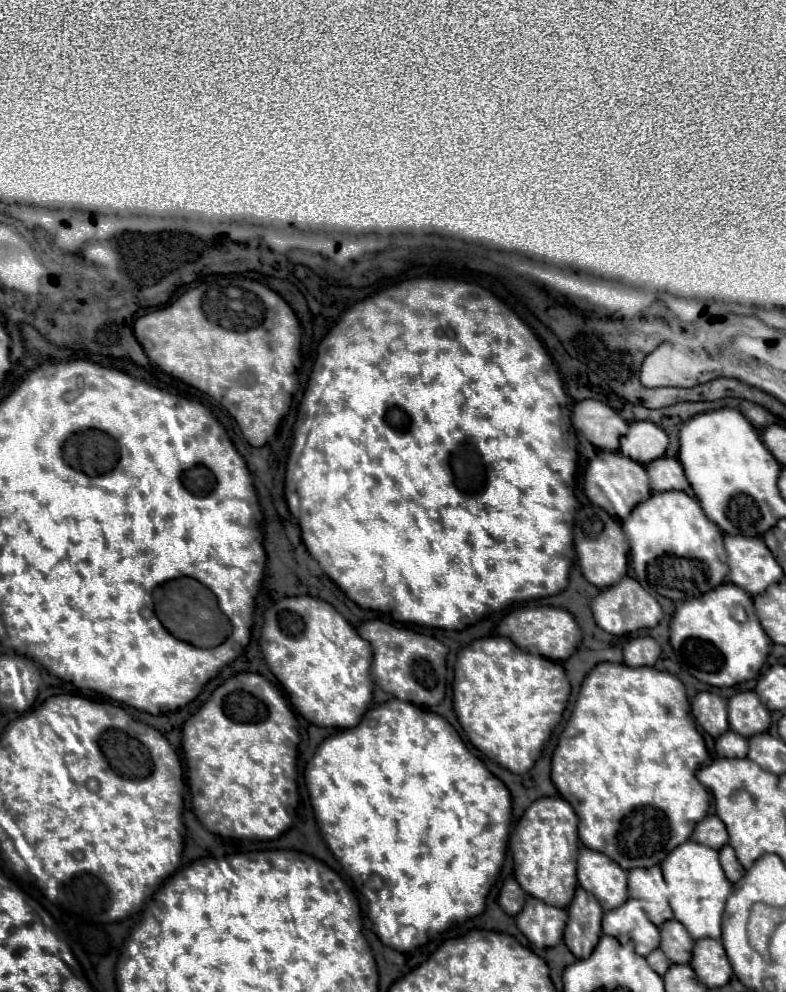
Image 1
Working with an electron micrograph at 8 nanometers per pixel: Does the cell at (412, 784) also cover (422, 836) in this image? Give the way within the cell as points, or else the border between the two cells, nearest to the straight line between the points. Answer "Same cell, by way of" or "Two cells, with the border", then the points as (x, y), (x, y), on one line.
Same cell, by way of (421, 810)

